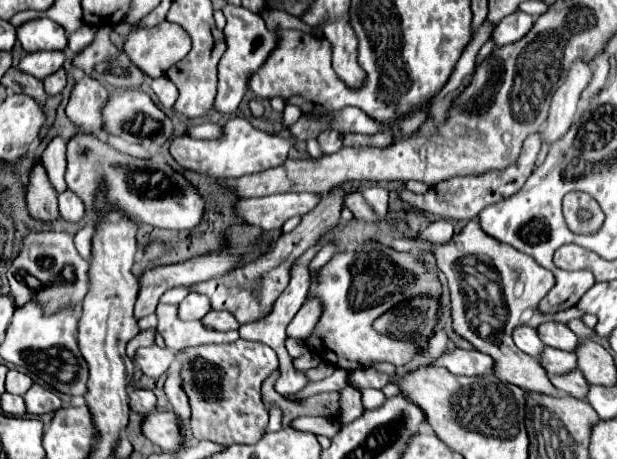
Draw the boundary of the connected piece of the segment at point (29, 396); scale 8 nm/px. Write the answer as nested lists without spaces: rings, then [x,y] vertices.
[[[35,383],[23,396],[27,404],[27,414],[31,416],[41,416],[47,412],[55,412],[63,406],[61,398],[55,394],[55,391],[45,384]]]

